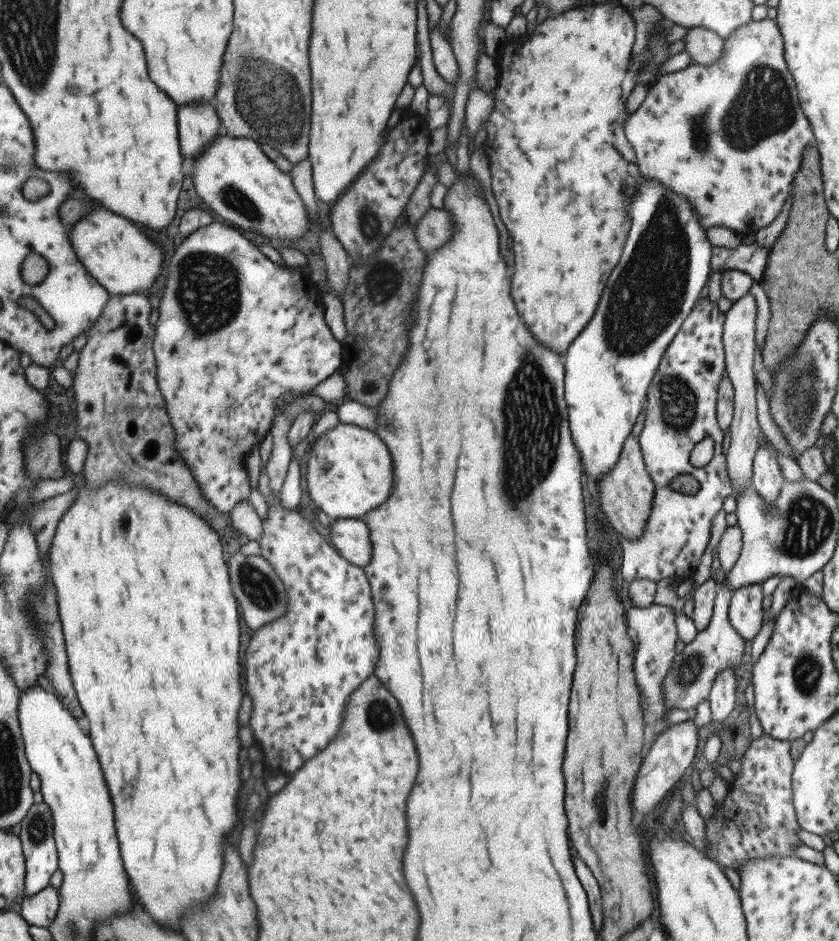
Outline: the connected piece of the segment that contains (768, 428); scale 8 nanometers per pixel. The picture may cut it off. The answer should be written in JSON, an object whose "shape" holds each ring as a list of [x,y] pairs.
{"shape":[[[757,380],[755,382],[755,419],[760,432],[765,434],[766,442],[769,442],[777,452],[795,460],[785,437],[769,416],[768,398],[765,396],[763,388]]]}

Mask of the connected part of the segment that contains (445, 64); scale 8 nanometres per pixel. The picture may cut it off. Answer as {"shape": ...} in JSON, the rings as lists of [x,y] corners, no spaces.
{"shape":[[[437,23],[431,29],[428,38],[435,70],[445,82],[455,84],[458,76],[458,66],[456,65],[450,44],[439,33],[439,25]]]}

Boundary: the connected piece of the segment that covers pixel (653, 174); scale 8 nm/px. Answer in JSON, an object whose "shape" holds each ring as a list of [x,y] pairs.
{"shape":[[[767,17],[759,21],[750,20],[743,24],[742,27],[733,29],[723,41],[719,58],[712,62],[711,65],[700,65],[691,62],[691,64],[676,73],[671,72],[661,75],[648,88],[643,102],[637,110],[634,110],[629,115],[623,128],[624,137],[633,147],[635,153],[635,169],[641,176],[645,177],[645,179],[661,182],[661,185],[665,189],[669,189],[671,193],[675,193],[679,197],[685,197],[687,199],[686,202],[690,204],[690,208],[699,217],[699,225],[703,229],[723,227],[735,232],[735,234],[744,236],[747,232],[757,231],[768,226],[779,214],[792,187],[793,176],[799,170],[801,158],[803,158],[803,149],[807,145],[814,144],[814,136],[812,135],[811,125],[798,105],[794,80],[789,74],[783,58],[782,36],[776,22]]]}

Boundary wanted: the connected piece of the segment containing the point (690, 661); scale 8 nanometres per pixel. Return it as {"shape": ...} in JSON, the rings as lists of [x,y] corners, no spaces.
{"shape":[[[717,581],[717,593],[708,625],[703,630],[697,631],[695,638],[684,644],[683,650],[679,654],[675,654],[671,669],[665,675],[662,686],[664,688],[663,702],[668,710],[681,709],[692,713],[699,702],[707,699],[715,677],[721,671],[725,671],[727,667],[738,667],[745,648],[745,641],[739,638],[728,621],[728,604],[731,595],[732,591],[728,589],[728,586]]]}

